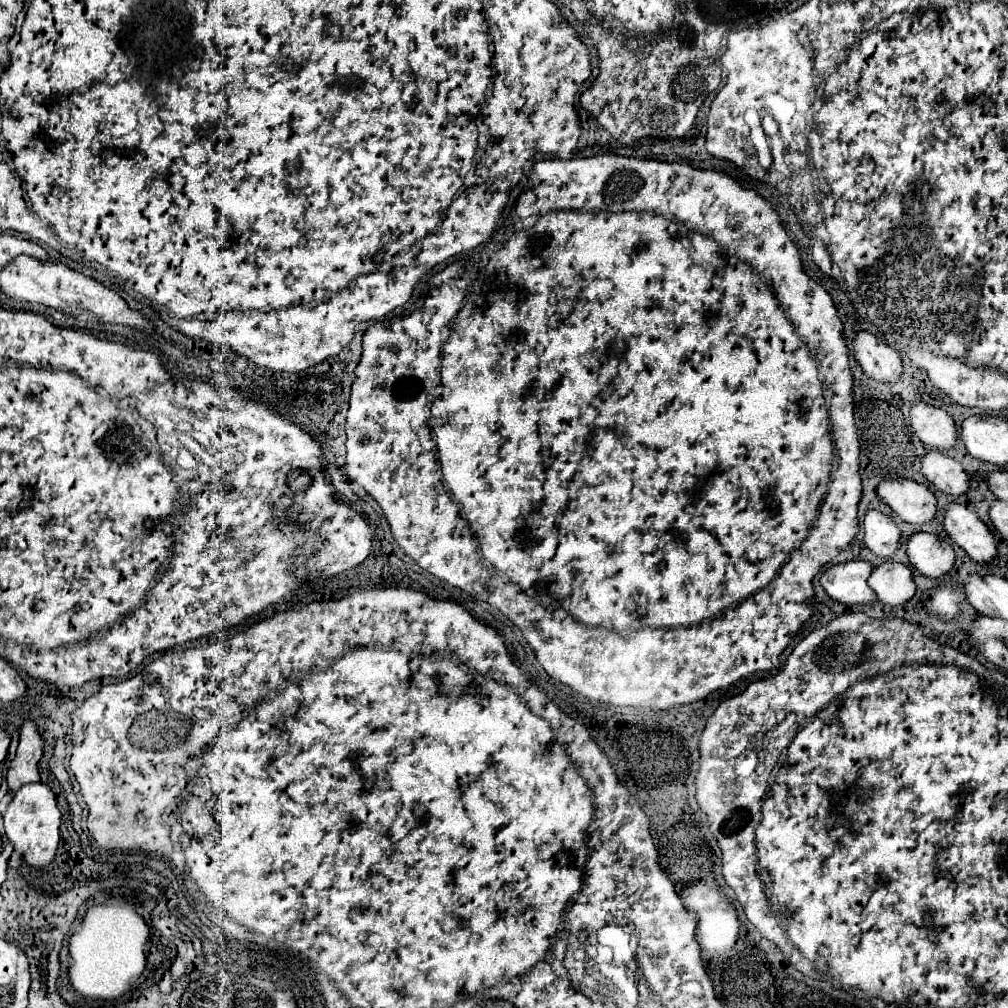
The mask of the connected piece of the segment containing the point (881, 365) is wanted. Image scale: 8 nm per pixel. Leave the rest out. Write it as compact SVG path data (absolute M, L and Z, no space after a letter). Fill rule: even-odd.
M870 332L856 334L854 354L856 354L856 360L860 362L864 374L868 374L870 378L874 378L878 382L896 384L904 372L900 354L894 348L880 342Z

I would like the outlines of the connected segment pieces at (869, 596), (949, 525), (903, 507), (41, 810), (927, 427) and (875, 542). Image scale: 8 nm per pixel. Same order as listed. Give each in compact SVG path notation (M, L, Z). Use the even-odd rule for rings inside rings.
M852 560L836 564L820 576L822 588L840 604L874 604L878 598L868 586L868 574L872 574L872 564L862 560Z
M952 502L944 510L944 528L974 562L992 564L998 558L998 544L992 530L988 530L988 526L968 506Z
M884 480L878 494L908 524L930 524L938 512L934 492L912 480Z
M28 784L22 786L14 798L10 800L4 812L4 828L8 838L14 844L14 850L24 856L24 860L34 868L44 868L54 860L58 848L58 828L60 828L60 810L56 806L56 798L46 784Z
M918 402L910 410L910 422L912 422L916 436L930 450L946 452L954 446L958 438L958 428L952 416L942 408L934 408L930 404Z
M870 510L864 518L864 542L866 546L882 558L892 558L896 554L896 550L900 548L900 536L902 530L896 526L896 522L878 512L878 510Z

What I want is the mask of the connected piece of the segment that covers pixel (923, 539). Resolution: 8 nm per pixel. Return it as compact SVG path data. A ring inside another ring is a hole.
M918 532L908 542L910 564L928 578L940 578L954 568L954 546L934 534Z

